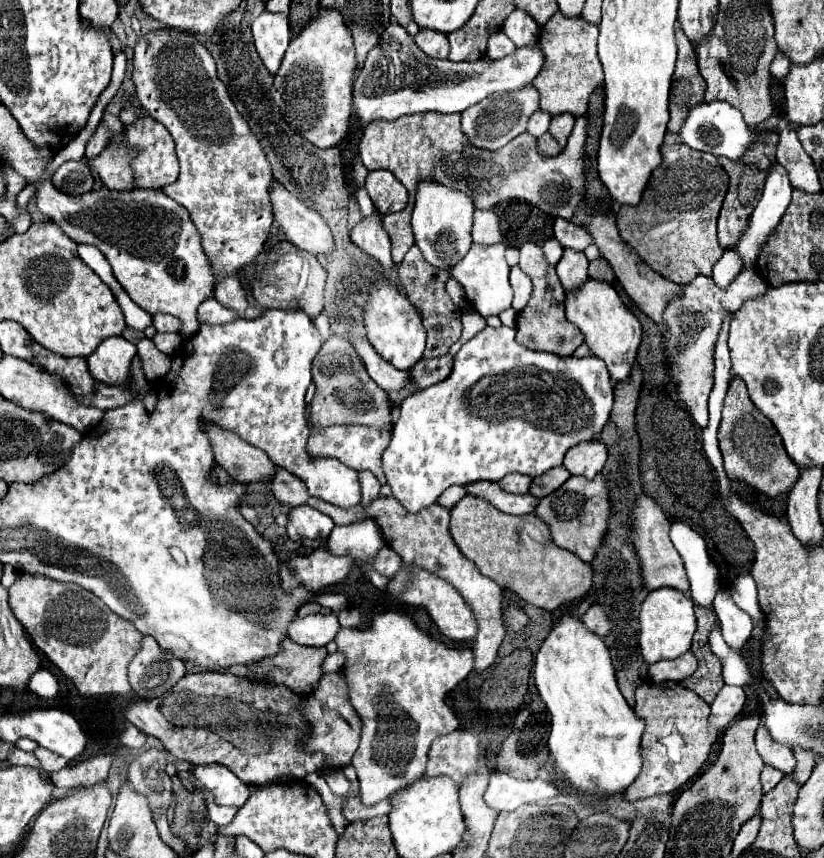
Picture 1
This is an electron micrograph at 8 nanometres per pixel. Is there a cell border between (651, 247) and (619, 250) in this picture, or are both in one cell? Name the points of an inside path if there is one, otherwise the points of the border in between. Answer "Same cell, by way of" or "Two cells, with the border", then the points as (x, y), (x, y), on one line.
Two cells, with the border (615, 216), (620, 236), (635, 249), (639, 257), (653, 271), (660, 273), (663, 277), (683, 287)

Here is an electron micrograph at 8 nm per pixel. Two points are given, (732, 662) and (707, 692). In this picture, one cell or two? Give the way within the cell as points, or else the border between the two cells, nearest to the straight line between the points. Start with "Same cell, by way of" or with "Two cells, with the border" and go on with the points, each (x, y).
Two cells, with the border (717, 621), (709, 633), (709, 645), (711, 651), (719, 657), (720, 662), (723, 664), (722, 676), (725, 685)

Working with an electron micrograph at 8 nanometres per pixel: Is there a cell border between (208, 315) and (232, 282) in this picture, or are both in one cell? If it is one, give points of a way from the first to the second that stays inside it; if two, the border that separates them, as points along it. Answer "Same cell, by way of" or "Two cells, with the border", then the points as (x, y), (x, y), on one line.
Two cells, with the border (213, 297), (221, 305), (227, 306), (228, 308), (235, 310), (235, 313), (238, 313), (238, 316), (240, 318)

